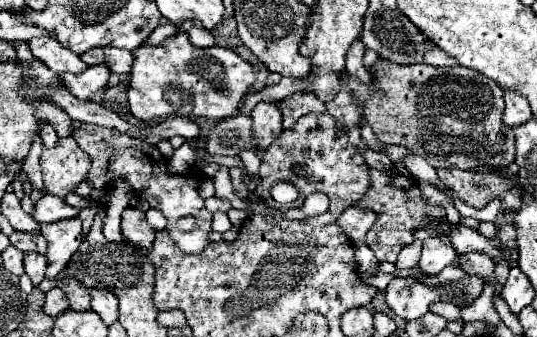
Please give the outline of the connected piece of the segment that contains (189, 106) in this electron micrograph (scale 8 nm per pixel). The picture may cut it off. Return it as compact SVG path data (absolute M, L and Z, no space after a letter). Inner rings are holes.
M178 32L172 38L164 40L160 46L140 46L134 52L134 66L132 66L132 78L128 84L128 106L130 112L144 122L152 122L158 118L168 116L186 116L186 118L212 118L222 120L228 116L234 116L240 112L242 102L246 94L250 92L250 86L256 82L256 70L250 66L250 62L242 60L236 52L220 46L212 48L196 48L186 32Z

